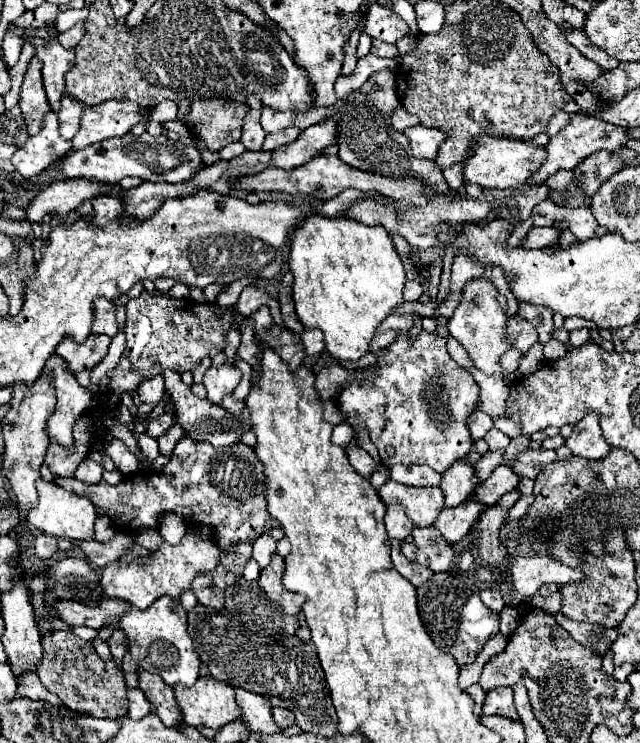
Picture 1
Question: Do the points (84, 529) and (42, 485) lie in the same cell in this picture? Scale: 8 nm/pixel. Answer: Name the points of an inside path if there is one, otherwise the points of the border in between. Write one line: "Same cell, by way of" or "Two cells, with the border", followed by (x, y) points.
Same cell, by way of (60, 509)

